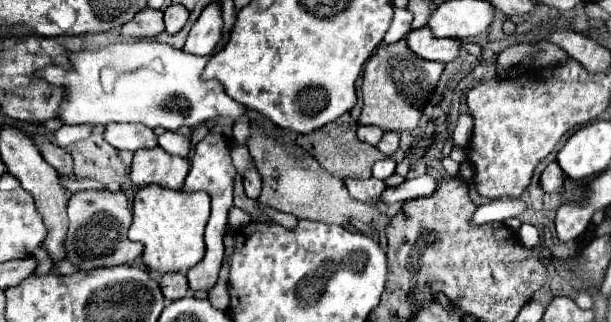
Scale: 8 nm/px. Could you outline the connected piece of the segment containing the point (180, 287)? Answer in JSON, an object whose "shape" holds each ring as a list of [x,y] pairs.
{"shape":[[[167,273],[159,279],[159,285],[161,285],[161,291],[167,301],[175,301],[175,299],[189,295],[185,273]]]}

